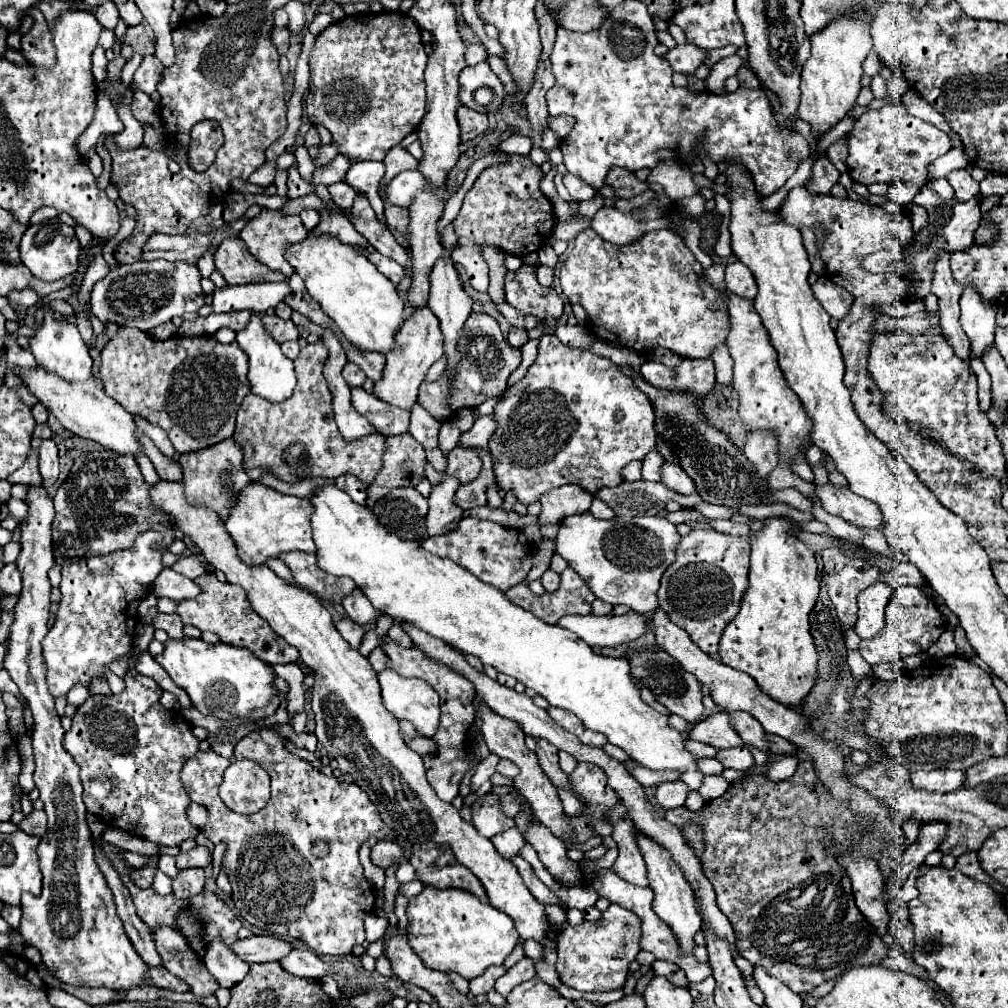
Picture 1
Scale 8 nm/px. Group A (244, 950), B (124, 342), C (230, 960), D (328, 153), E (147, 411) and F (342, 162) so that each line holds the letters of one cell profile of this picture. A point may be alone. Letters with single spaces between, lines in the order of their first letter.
A
B E
C
D
F

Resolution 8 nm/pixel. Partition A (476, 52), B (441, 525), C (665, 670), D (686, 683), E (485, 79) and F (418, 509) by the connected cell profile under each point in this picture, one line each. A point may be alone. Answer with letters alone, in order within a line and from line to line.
A
B
C D
E
F

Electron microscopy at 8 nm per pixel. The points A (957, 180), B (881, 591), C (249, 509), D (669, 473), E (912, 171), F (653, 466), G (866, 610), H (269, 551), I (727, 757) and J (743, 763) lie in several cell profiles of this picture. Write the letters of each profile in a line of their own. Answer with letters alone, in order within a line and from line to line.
A
B G
C H
D
E
F
I J

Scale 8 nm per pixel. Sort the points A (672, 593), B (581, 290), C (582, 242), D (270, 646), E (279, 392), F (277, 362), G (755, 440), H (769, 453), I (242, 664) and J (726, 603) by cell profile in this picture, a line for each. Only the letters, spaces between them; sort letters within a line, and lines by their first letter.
A J
B C
D
E F
G H
I

